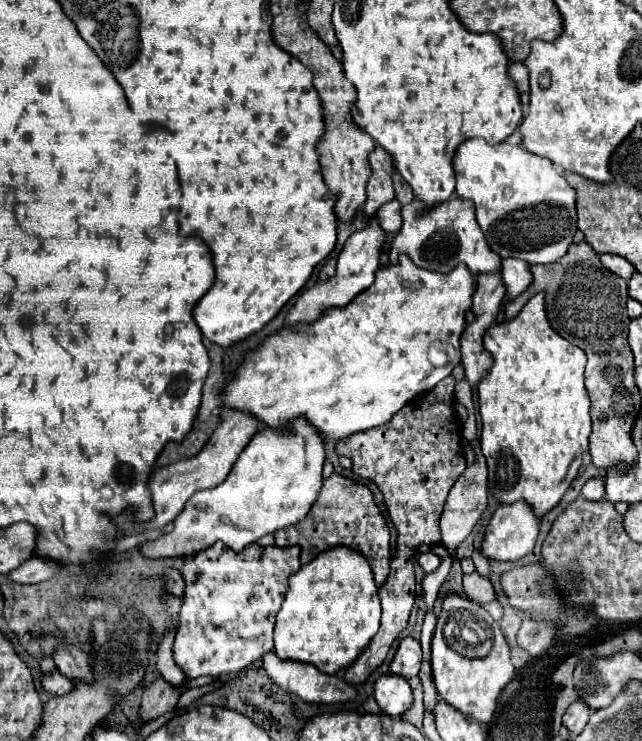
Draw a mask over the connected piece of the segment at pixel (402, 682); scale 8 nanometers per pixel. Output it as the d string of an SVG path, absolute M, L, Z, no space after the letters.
M381 674L375 680L373 696L375 696L381 712L385 712L393 718L399 718L413 702L409 682L403 676L393 676L393 674Z

